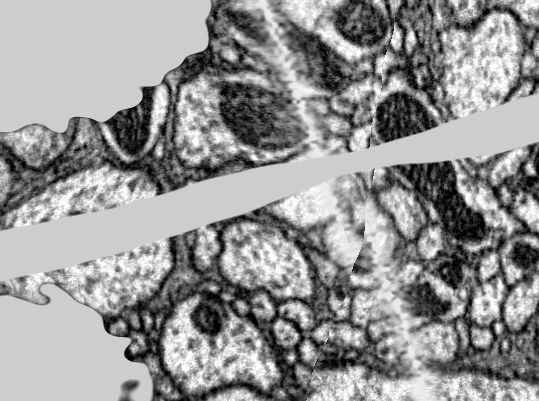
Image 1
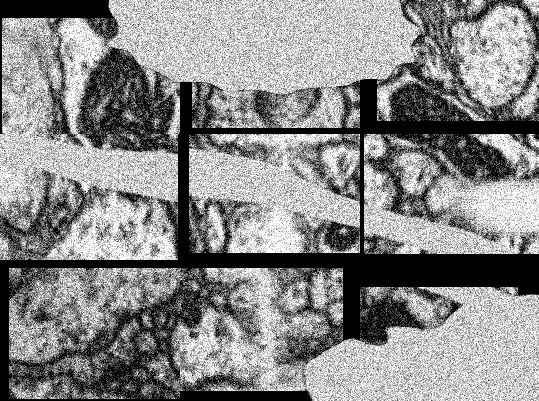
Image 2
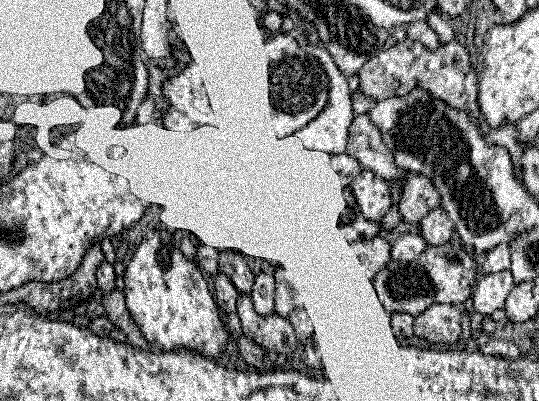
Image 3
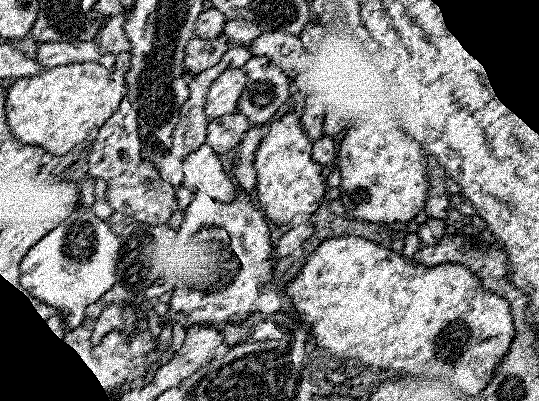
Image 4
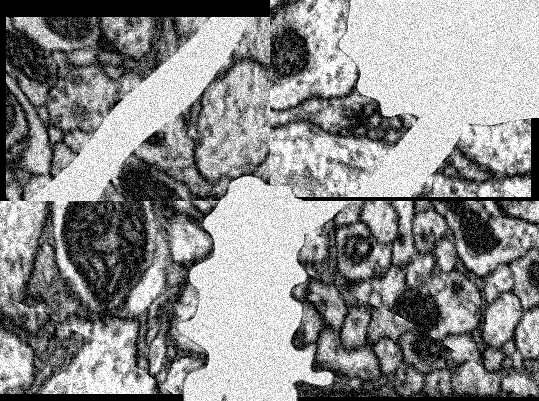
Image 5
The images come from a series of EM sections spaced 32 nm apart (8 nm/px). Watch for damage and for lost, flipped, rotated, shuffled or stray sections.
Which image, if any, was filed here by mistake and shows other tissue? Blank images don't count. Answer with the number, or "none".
none

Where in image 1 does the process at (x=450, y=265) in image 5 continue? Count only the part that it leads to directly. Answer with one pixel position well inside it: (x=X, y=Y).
(x=431, y=242)

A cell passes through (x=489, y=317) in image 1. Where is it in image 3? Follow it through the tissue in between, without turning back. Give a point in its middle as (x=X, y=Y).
(x=490, y=296)

